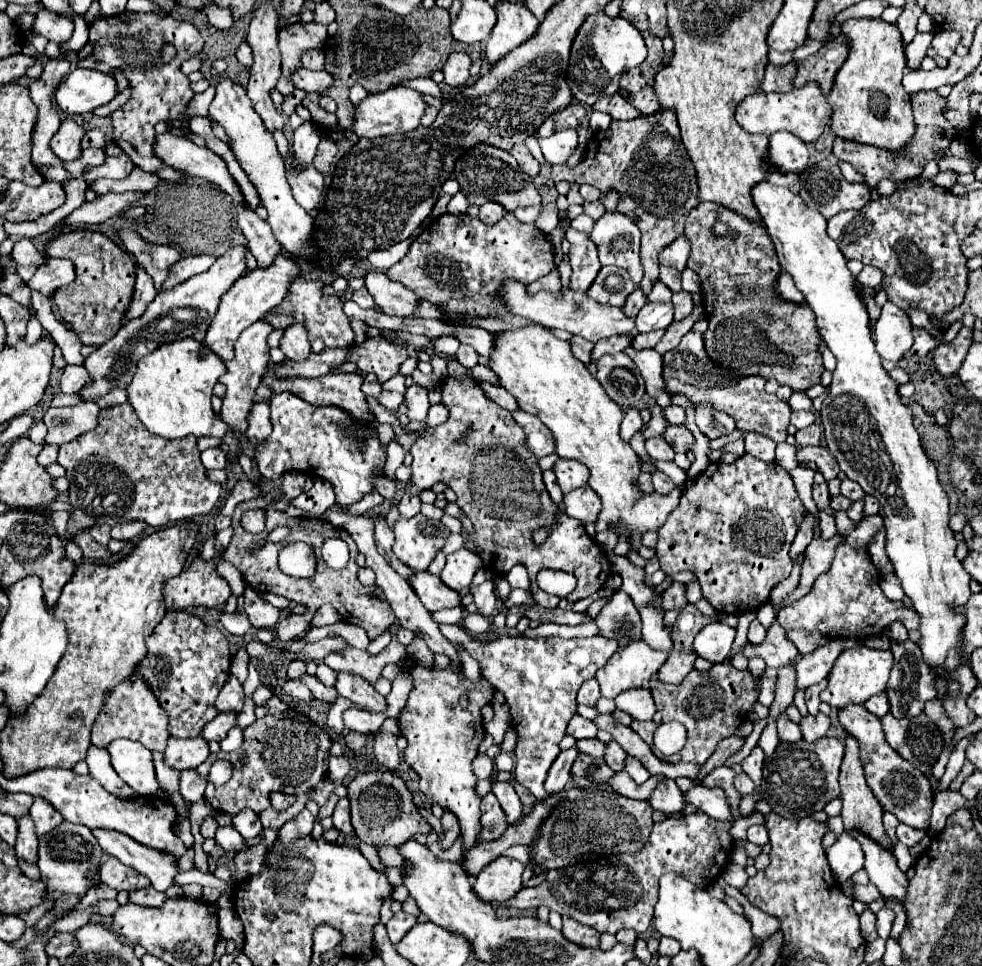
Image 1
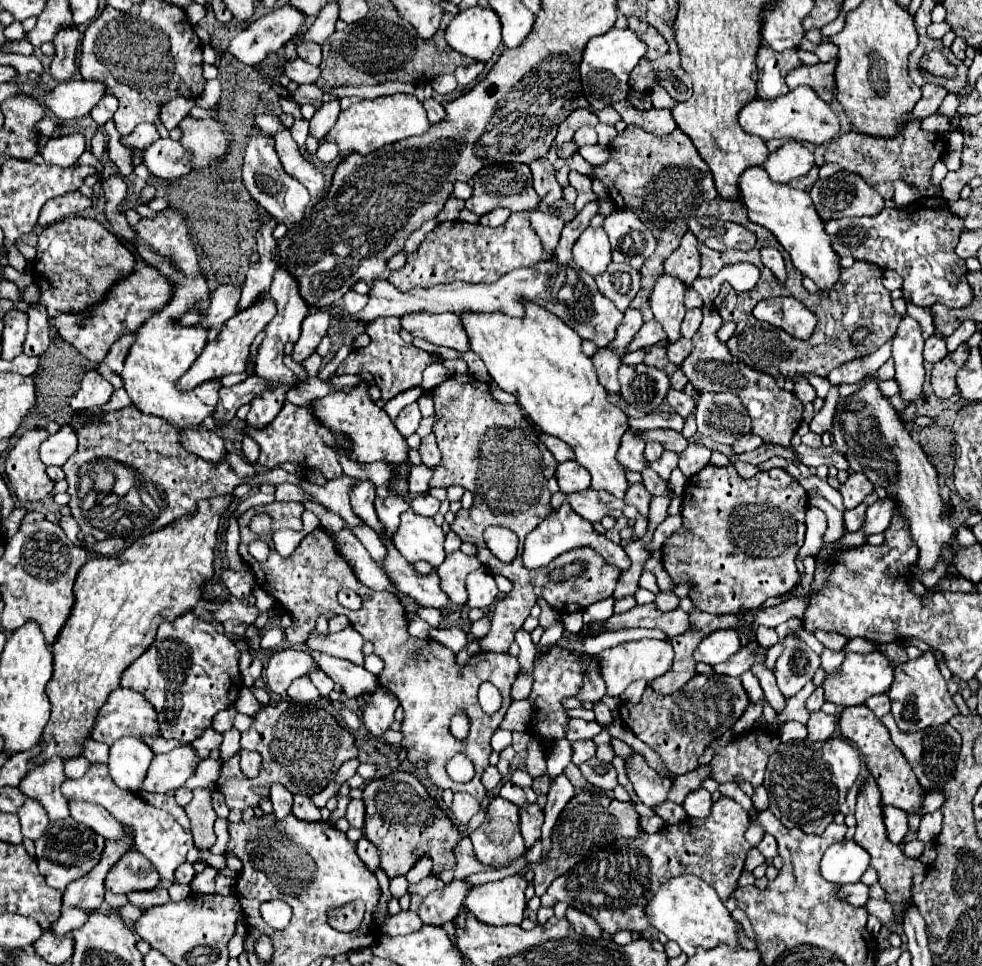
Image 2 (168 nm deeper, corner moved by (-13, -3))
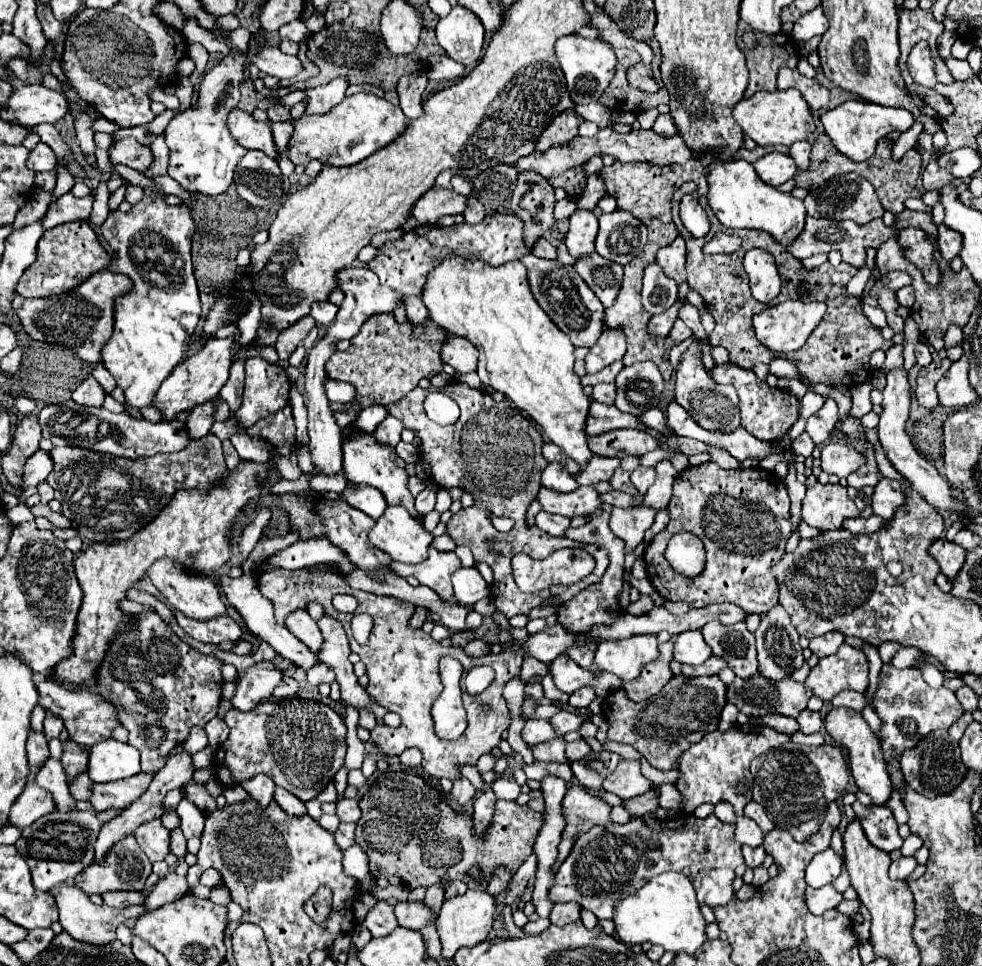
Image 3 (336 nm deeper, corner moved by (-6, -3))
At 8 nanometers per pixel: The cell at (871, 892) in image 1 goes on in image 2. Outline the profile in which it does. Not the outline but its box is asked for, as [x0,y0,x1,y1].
[837,882,869,906]

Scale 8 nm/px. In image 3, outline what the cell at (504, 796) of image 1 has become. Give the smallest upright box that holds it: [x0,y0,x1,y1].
[492,772,520,800]

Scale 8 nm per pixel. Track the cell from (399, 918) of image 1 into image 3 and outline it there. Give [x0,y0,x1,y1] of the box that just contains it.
[362,900,398,936]

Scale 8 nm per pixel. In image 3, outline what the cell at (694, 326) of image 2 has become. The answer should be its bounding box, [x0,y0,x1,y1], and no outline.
[670,318,692,344]

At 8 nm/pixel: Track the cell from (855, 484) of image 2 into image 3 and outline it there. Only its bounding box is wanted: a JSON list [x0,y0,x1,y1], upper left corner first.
[802,484,860,530]

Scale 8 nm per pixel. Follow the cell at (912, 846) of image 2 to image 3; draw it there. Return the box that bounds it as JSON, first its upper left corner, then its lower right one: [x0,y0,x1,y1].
[890,856,918,880]

